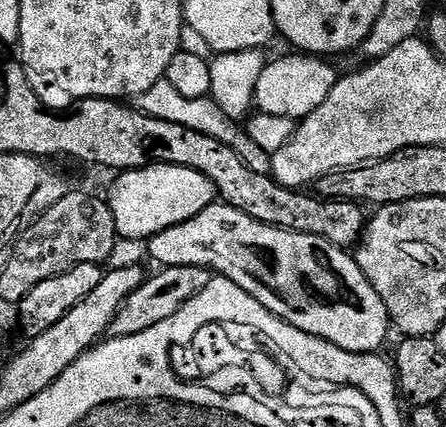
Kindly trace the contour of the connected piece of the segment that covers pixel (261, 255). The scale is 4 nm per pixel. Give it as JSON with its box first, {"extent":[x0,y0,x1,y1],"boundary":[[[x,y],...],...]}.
{"extent":[148,202,392,355],"boundary":[[[212,202],[208,209],[200,209],[196,217],[180,225],[172,225],[172,229],[164,229],[164,233],[156,233],[148,240],[148,247],[151,257],[158,265],[207,268],[221,278],[230,279],[240,285],[244,293],[256,297],[256,301],[260,301],[264,309],[268,309],[284,322],[345,351],[361,355],[381,352],[386,334],[391,334],[392,324],[388,309],[384,301],[380,301],[376,289],[372,289],[368,277],[364,277],[357,258],[349,250],[332,245],[327,239],[269,227],[248,217],[248,213],[240,213],[240,209],[227,203]]]}

